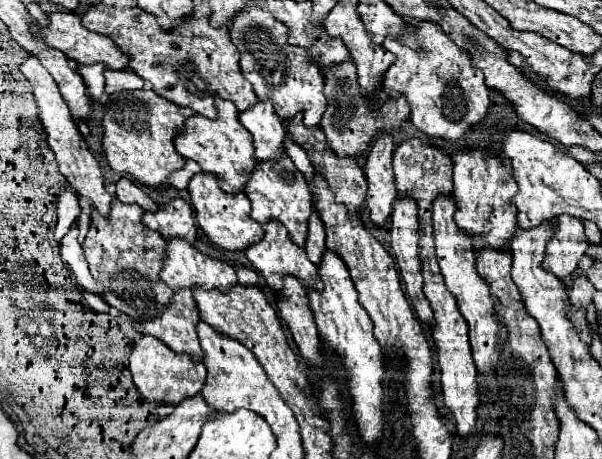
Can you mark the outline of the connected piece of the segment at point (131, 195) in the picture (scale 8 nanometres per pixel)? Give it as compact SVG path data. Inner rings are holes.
M127 177L117 181L117 199L121 203L137 203L143 211L155 213L155 209L157 209L157 203L151 201L149 195L143 189L139 189L133 181L129 181Z

